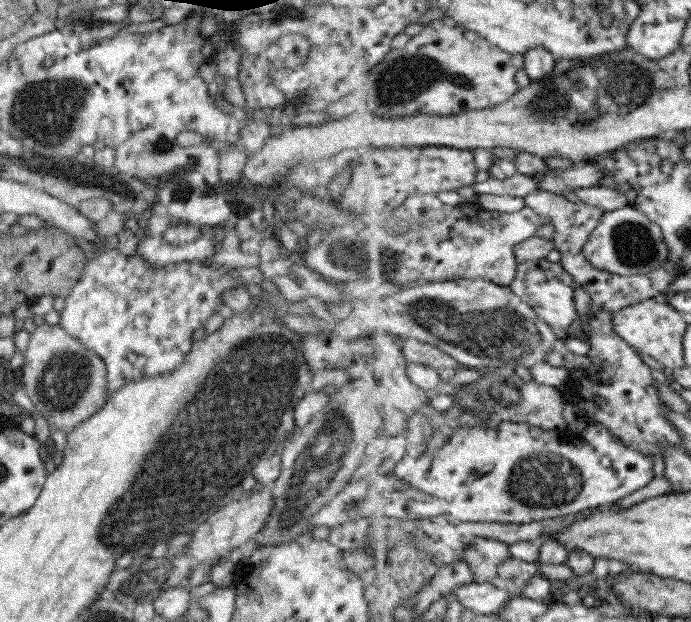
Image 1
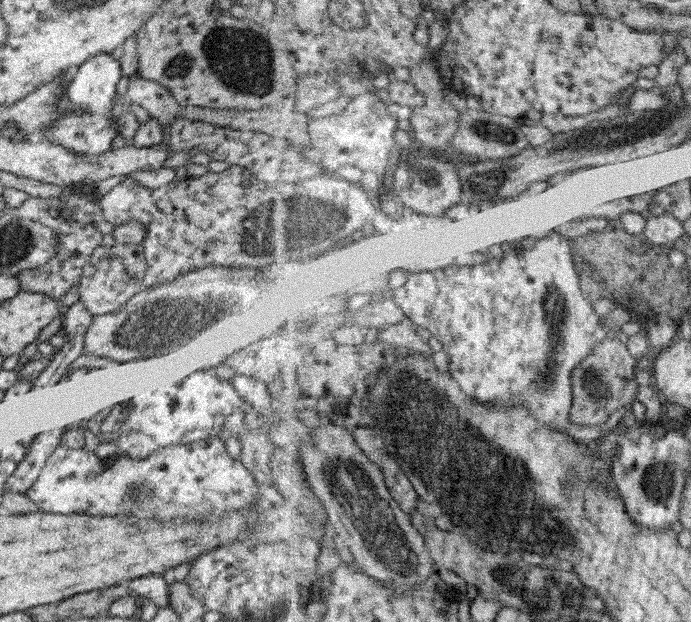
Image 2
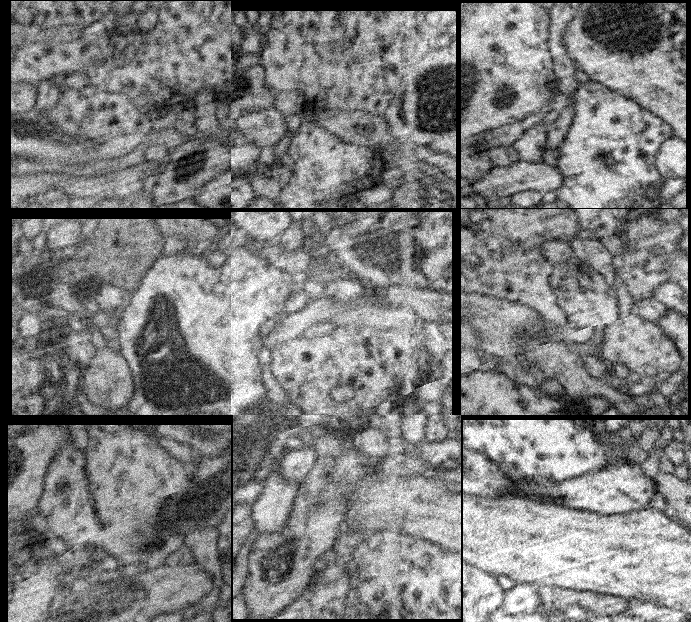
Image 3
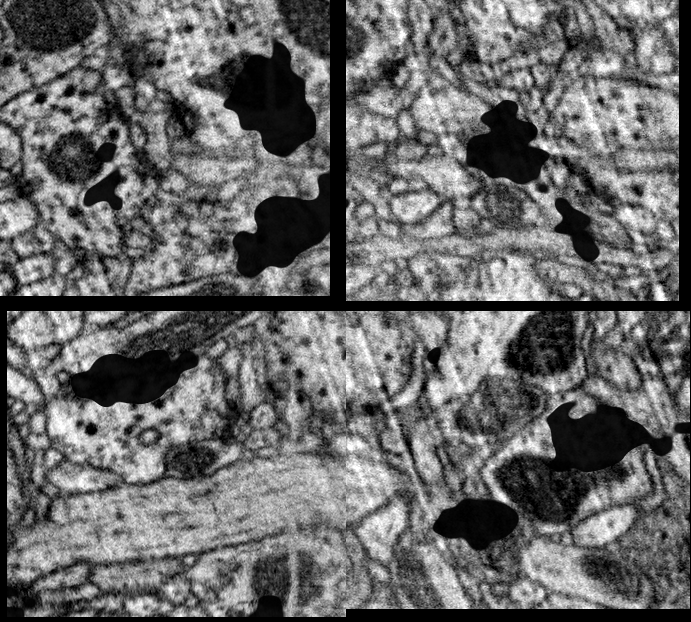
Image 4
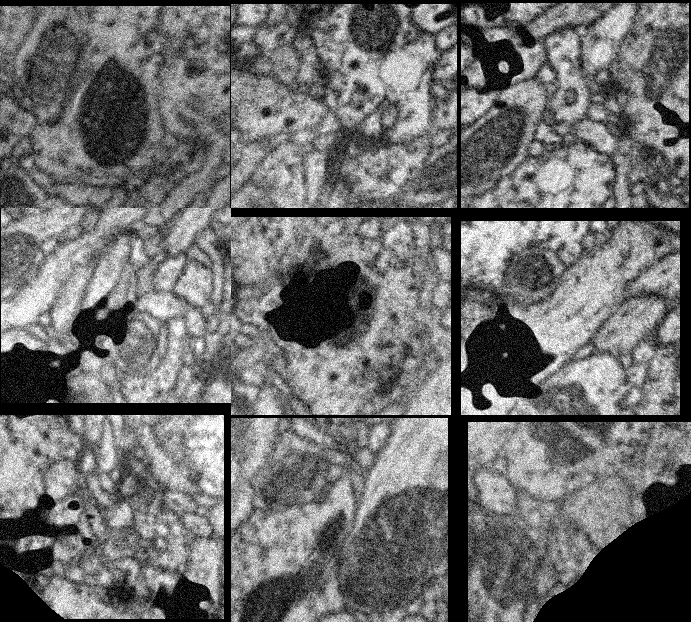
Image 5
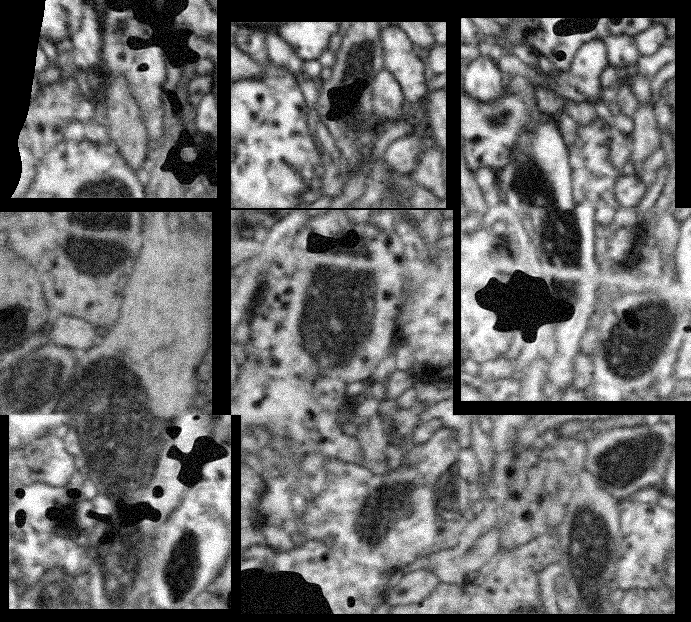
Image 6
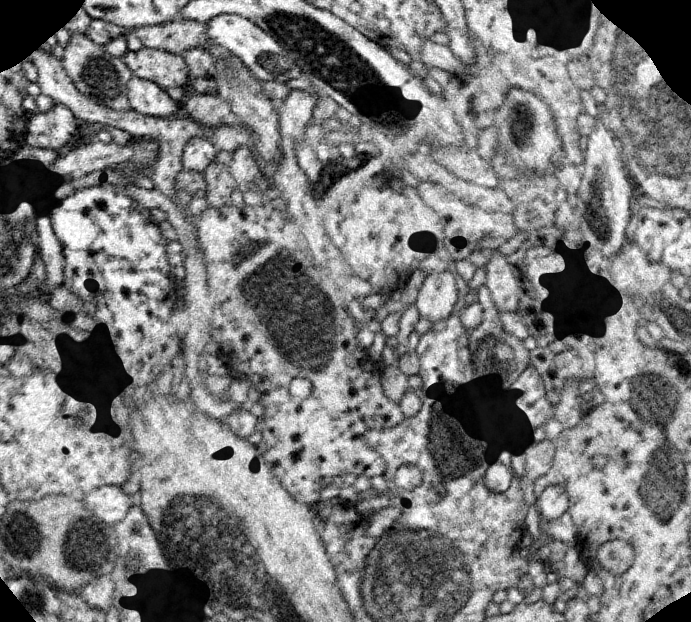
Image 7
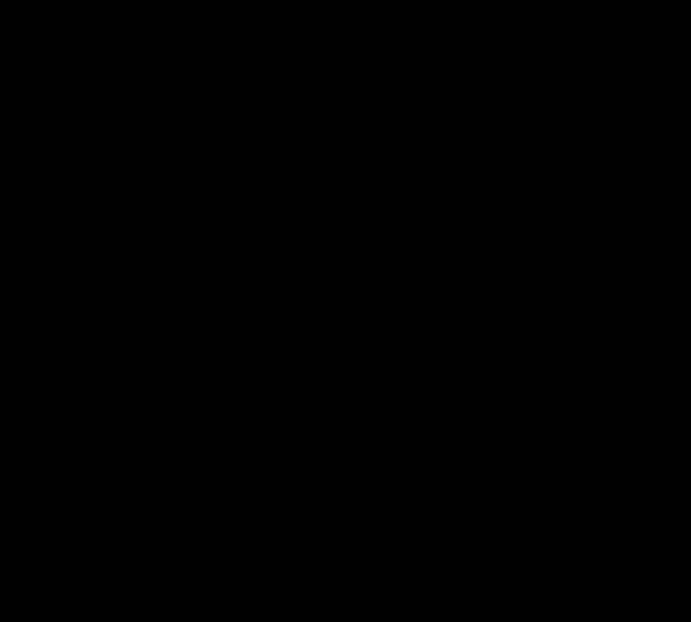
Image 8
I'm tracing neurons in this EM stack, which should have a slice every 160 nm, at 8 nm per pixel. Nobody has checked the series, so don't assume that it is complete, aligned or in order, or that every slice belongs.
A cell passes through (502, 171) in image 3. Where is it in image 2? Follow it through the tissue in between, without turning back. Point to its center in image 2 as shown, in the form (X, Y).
(48, 163)

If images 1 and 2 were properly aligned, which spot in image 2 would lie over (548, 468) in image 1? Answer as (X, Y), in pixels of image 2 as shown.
(136, 484)

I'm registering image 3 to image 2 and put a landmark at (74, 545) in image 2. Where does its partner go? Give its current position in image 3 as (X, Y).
(612, 544)

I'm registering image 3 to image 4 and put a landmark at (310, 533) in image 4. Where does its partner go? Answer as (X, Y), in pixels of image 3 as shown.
(376, 548)

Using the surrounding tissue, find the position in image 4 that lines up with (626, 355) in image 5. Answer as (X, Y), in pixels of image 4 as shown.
(189, 588)

